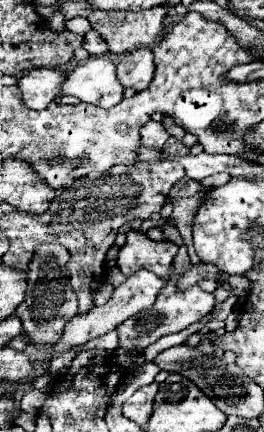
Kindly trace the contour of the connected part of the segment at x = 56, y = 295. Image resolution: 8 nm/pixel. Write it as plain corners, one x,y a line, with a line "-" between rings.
42,243
36,245
34,257
28,267
28,291
26,301
16,309
16,317
20,317
24,333
42,345
54,345
62,337
64,325
78,313
78,301
68,285
68,269
66,263
70,253
64,245
58,243

